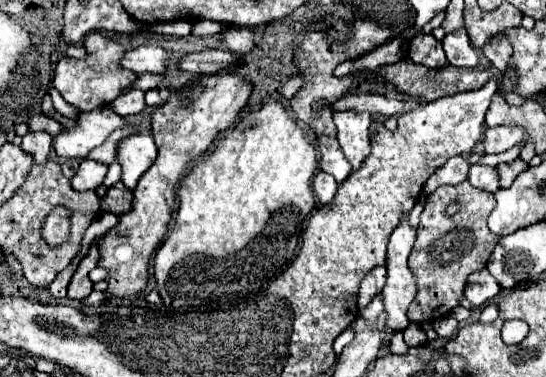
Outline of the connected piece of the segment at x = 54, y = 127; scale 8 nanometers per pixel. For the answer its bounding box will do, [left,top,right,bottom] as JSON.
[28,113,62,136]

